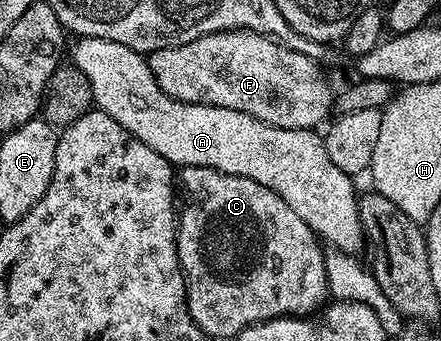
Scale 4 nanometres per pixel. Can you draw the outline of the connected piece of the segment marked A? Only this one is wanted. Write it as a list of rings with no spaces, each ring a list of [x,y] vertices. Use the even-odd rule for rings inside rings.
[[[81,37],[75,42],[70,48],[71,63],[86,76],[93,105],[114,118],[114,122],[134,138],[146,142],[150,150],[162,154],[169,164],[217,168],[273,188],[325,245],[353,254],[365,251],[366,241],[358,214],[360,202],[358,191],[352,185],[355,184],[353,177],[334,166],[319,131],[279,128],[242,110],[175,100],[158,86],[147,59],[130,50],[130,46],[90,37]]]

